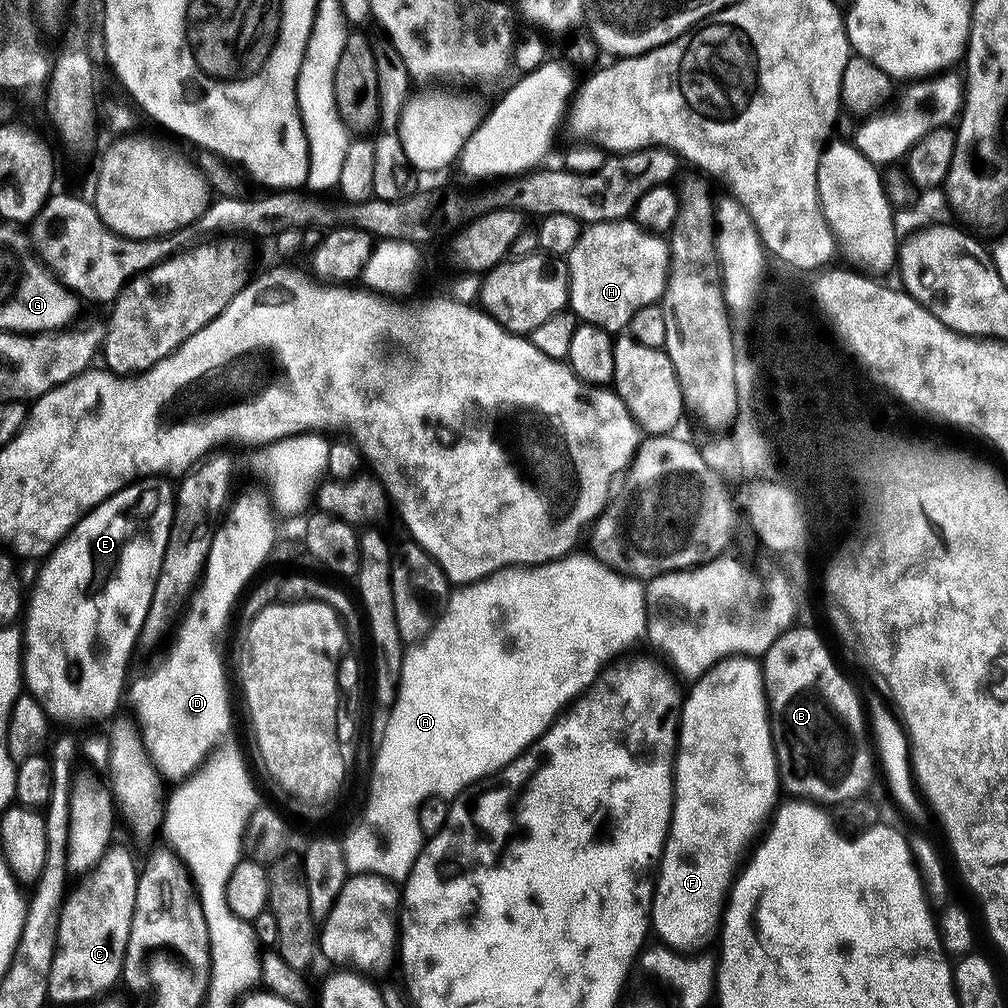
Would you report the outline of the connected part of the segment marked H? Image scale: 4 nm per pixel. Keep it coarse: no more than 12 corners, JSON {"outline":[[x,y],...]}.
{"outline":[[632,218],[566,257],[571,311],[623,333],[664,295],[670,248]]}

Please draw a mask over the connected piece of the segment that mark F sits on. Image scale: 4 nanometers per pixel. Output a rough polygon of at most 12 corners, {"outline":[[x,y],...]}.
{"outline":[[761,665],[687,689],[650,917],[717,935],[782,788]]}

